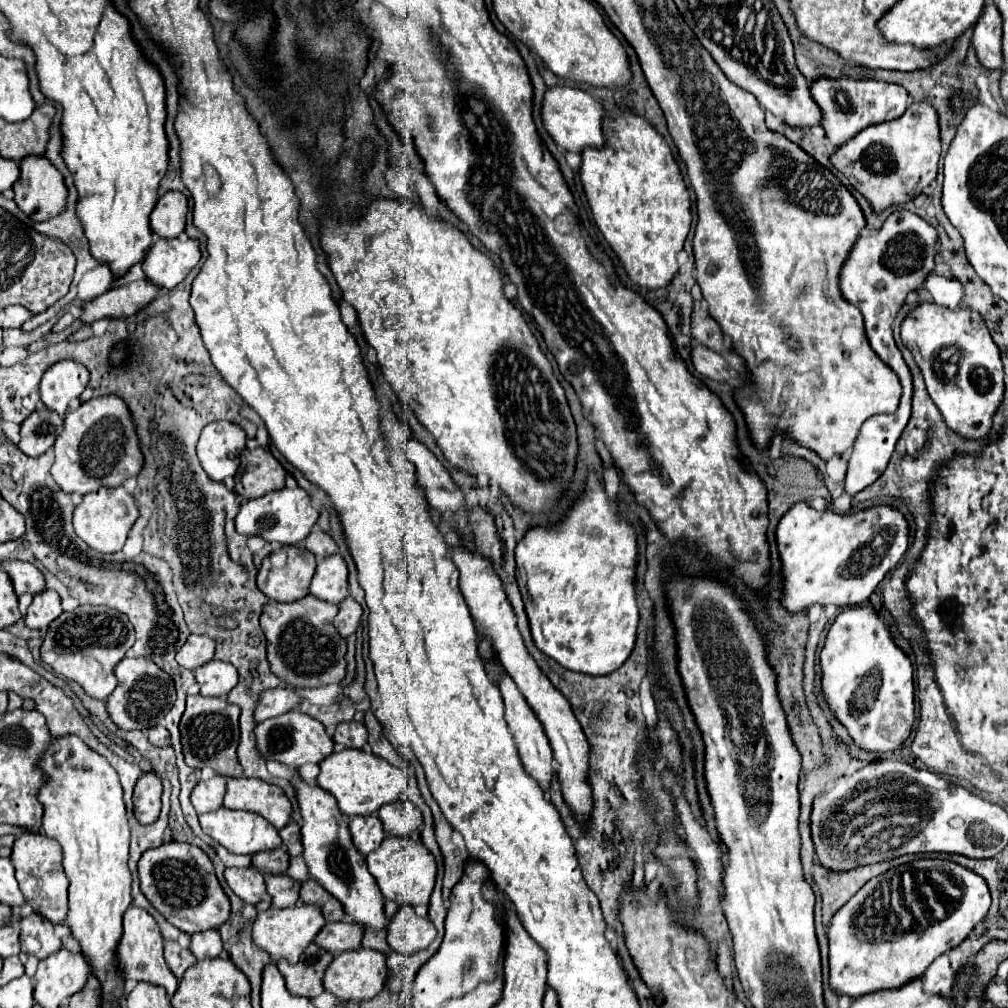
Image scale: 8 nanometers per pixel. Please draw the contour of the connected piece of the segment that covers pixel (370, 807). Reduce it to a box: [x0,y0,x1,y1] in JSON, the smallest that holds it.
[318,748,404,816]

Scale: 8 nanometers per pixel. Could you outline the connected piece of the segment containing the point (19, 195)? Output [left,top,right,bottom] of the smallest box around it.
[14,156,66,222]

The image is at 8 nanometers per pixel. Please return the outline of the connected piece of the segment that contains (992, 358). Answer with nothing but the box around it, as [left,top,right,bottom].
[900,302,1004,440]

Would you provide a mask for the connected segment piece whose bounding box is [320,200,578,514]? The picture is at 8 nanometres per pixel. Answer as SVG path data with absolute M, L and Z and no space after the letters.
M376 200L372 206L368 206L366 216L358 224L348 224L340 220L328 220L326 226L322 228L320 236L320 246L328 256L328 268L332 270L340 290L342 298L352 304L358 312L358 320L364 332L366 342L376 350L378 366L386 378L386 382L394 388L394 392L400 392L400 400L406 400L420 424L436 438L436 444L444 452L444 458L458 470L470 474L470 476L480 476L486 474L488 480L494 480L500 488L500 492L522 512L528 514L546 514L552 512L560 498L560 486L566 486L572 482L574 472L576 472L576 462L578 462L578 432L576 432L576 422L572 418L566 394L558 378L554 376L552 364L548 362L546 354L540 350L540 344L532 330L528 328L520 308L516 308L502 292L502 276L494 262L476 250L468 238L452 228L450 224L442 222L440 218L428 216L418 204L404 200Z

